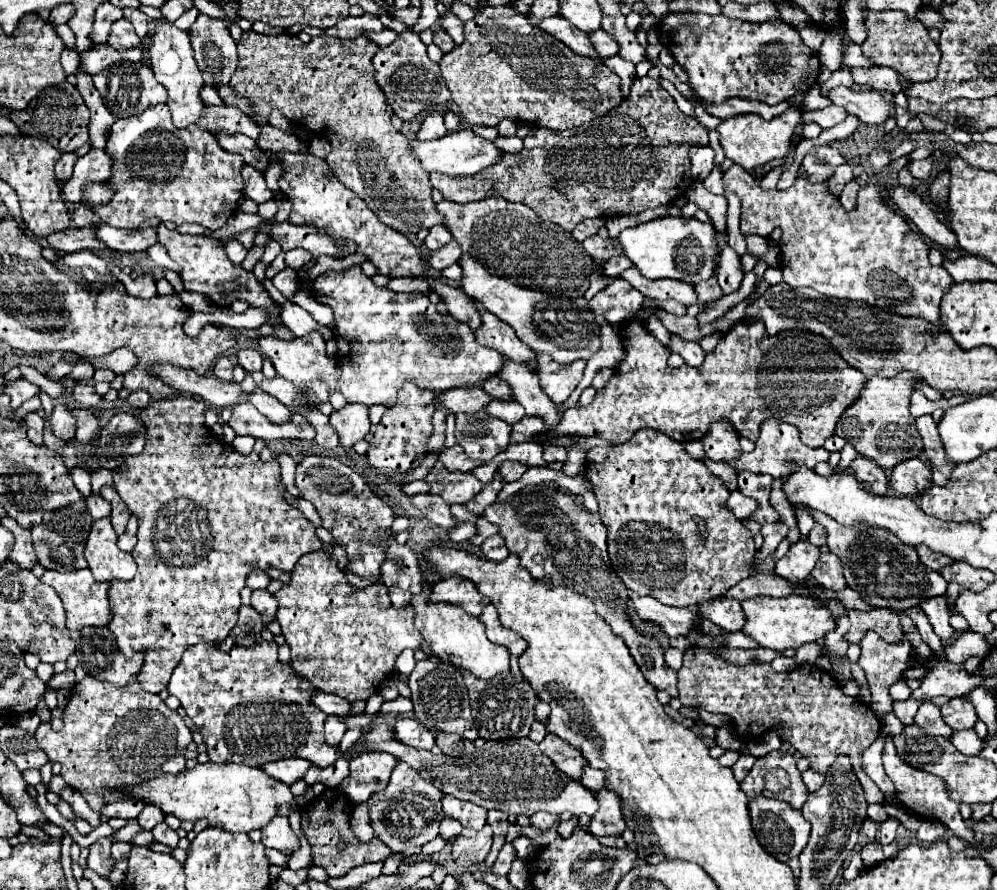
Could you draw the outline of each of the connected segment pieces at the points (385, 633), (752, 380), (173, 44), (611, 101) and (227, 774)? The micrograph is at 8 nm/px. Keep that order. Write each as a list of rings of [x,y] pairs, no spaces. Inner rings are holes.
[[[323,551],[303,555],[291,571],[291,583],[283,585],[275,595],[279,599],[277,621],[291,647],[291,667],[295,673],[305,677],[315,689],[339,695],[347,701],[367,701],[393,673],[397,655],[405,649],[421,647],[423,637],[413,625],[413,607],[395,611],[383,583],[373,583],[361,591],[351,587],[335,561],[327,559]]]
[[[631,317],[621,327],[627,355],[615,369],[615,375],[603,393],[599,393],[587,407],[567,409],[557,427],[553,431],[543,431],[537,435],[535,443],[543,443],[545,439],[555,439],[561,435],[587,435],[601,437],[611,443],[625,443],[639,429],[657,429],[667,437],[683,443],[701,439],[707,433],[709,425],[715,421],[729,421],[741,437],[757,441],[759,425],[765,419],[775,417],[785,423],[793,423],[801,431],[801,441],[805,445],[821,447],[823,441],[833,435],[841,413],[855,401],[857,389],[861,389],[861,381],[865,381],[865,375],[847,365],[821,335],[809,331],[789,331],[779,333],[777,337],[761,337],[761,333],[765,333],[761,325],[739,321],[721,337],[715,351],[707,353],[701,367],[693,369],[689,365],[683,365],[681,369],[671,369],[667,365],[667,349],[643,329],[643,321]]]
[[[159,21],[155,25],[155,33],[151,35],[151,45],[149,45],[149,61],[151,69],[157,77],[157,81],[167,89],[169,99],[167,105],[171,109],[171,117],[175,127],[183,129],[191,123],[195,123],[201,117],[203,111],[203,99],[201,99],[201,89],[203,89],[203,77],[201,71],[197,69],[197,63],[193,59],[193,47],[191,47],[191,33],[183,29],[175,29],[173,23],[169,21]]]
[[[489,5],[481,9],[481,13],[477,13],[473,19],[469,19],[465,23],[465,41],[451,53],[443,55],[439,67],[453,101],[459,105],[461,117],[469,125],[497,127],[501,119],[511,119],[515,123],[563,131],[603,117],[623,101],[621,79],[617,73],[613,73],[605,67],[605,63],[593,57],[581,57],[573,53],[553,35],[535,29],[533,25],[529,25],[529,19],[517,13],[511,5]]]
[[[207,761],[205,765],[195,765],[193,769],[185,769],[185,773],[157,777],[139,787],[129,787],[135,797],[145,803],[157,805],[163,813],[171,813],[181,821],[197,821],[207,819],[209,825],[221,825],[233,833],[249,833],[253,829],[263,829],[273,817],[283,815],[289,817],[291,811],[299,811],[299,805],[289,791],[289,785],[269,777],[259,767],[247,765],[215,765]]]

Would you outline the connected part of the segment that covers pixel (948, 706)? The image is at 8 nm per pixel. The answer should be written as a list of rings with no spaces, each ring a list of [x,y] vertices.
[[[955,697],[949,703],[945,703],[941,707],[941,715],[943,715],[943,721],[957,731],[971,729],[977,721],[977,713],[975,713],[973,705],[961,697]]]

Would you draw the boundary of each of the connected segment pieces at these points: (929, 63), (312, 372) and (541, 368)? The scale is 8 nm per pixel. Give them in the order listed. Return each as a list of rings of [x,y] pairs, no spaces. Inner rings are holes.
[[[869,11],[865,17],[865,29],[867,39],[863,41],[861,49],[863,55],[867,55],[875,65],[893,67],[909,81],[931,81],[937,77],[939,47],[931,41],[929,31],[921,21],[909,19],[905,13],[897,11]]]
[[[311,331],[305,337],[297,337],[295,341],[277,341],[275,337],[265,337],[259,339],[261,345],[261,353],[271,359],[271,363],[277,369],[277,375],[291,381],[295,387],[309,387],[309,383],[321,381],[325,383],[331,391],[337,389],[337,381],[341,375],[341,369],[337,365],[335,359],[327,357],[325,353],[325,339],[321,335],[321,331]]]
[[[537,355],[537,375],[541,389],[549,395],[551,401],[563,403],[583,377],[585,361],[575,361],[571,365],[557,365],[549,355]]]

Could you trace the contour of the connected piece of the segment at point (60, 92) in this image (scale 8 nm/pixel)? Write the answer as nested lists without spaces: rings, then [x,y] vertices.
[[[63,81],[59,85],[51,85],[45,91],[41,91],[29,107],[25,107],[23,111],[11,111],[9,115],[11,121],[15,121],[15,125],[29,137],[41,139],[51,143],[55,149],[59,151],[75,151],[79,149],[83,143],[89,141],[87,135],[87,125],[89,125],[89,109],[81,97],[81,93],[77,91],[77,87],[69,81]]]

